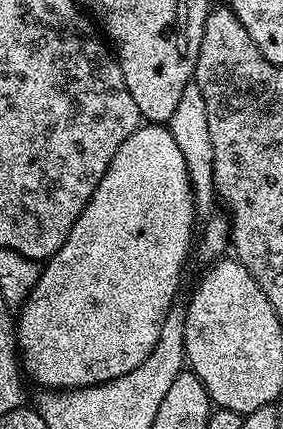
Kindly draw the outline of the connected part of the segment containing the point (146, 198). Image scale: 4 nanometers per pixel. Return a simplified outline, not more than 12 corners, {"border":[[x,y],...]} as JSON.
{"border":[[121,142],[17,312],[21,368],[92,388],[157,344],[197,232],[185,156]]}

